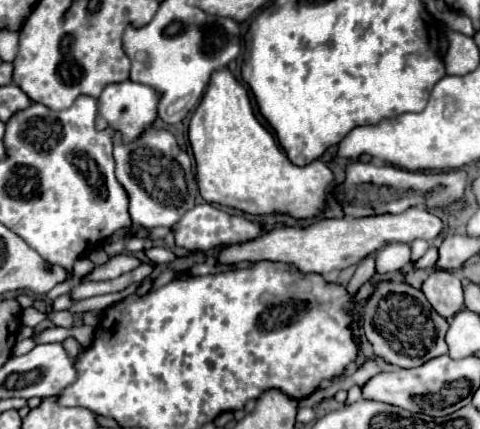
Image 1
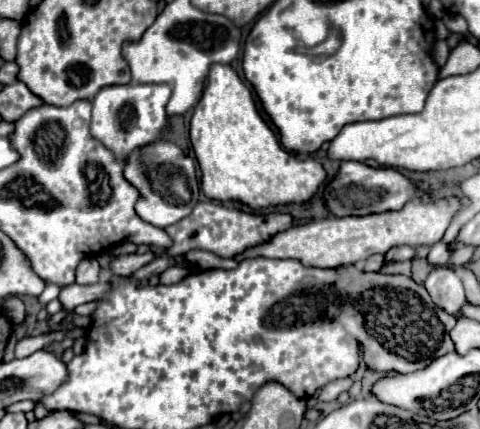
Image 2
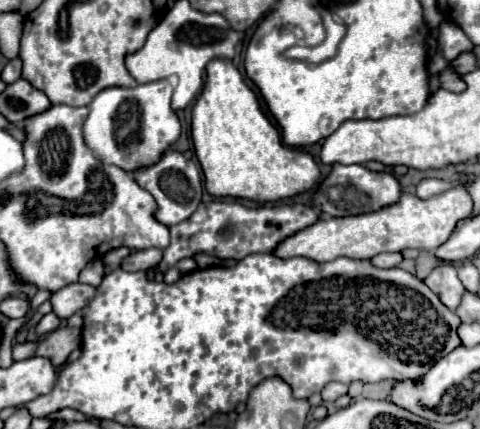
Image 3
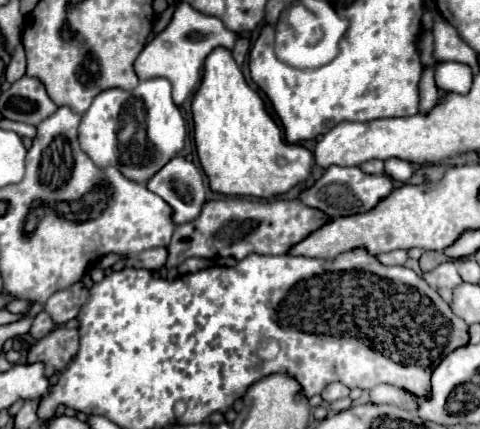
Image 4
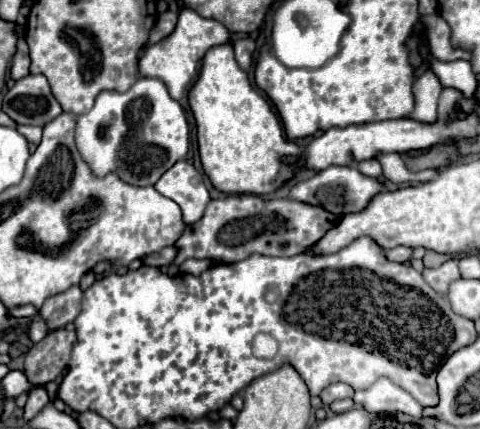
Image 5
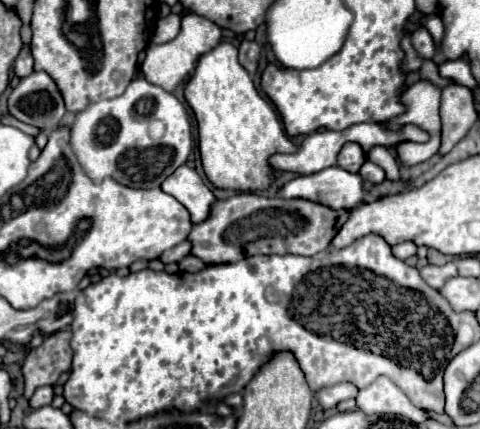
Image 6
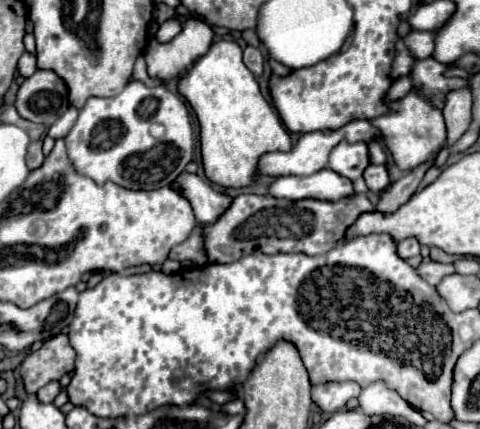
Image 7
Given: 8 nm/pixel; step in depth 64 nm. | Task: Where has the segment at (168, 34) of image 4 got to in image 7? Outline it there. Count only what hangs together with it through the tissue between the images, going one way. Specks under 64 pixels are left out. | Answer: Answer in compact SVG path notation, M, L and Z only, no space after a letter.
M188 20L184 30L168 44L150 42L144 50L148 74L158 80L178 78L184 74L194 60L208 52L212 44L212 30L200 20Z

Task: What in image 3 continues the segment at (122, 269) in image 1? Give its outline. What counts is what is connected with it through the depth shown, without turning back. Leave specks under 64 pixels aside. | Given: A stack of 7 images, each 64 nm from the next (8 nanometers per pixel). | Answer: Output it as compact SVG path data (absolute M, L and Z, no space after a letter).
M148 248L148 250L140 250L140 252L132 252L130 256L126 256L122 260L122 268L128 272L136 272L136 270L150 270L156 264L160 264L162 260L162 250L160 248Z

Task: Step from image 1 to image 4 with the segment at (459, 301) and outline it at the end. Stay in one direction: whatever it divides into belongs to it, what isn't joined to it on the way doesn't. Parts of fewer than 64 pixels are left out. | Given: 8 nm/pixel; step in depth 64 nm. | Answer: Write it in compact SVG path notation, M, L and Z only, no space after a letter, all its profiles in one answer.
M454 260L444 262L444 264L440 264L438 268L434 268L434 270L430 270L430 272L424 272L424 280L426 280L446 302L452 300L452 288L462 282Z

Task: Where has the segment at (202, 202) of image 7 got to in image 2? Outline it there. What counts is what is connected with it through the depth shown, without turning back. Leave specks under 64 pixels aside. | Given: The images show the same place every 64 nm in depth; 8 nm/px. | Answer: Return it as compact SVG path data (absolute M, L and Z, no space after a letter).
M160 140L160 144L152 144L152 148L140 148L140 152L132 152L124 164L124 176L140 190L142 198L136 204L138 216L160 228L176 224L188 216L200 200L200 184L192 158L188 158L176 144L168 140Z

